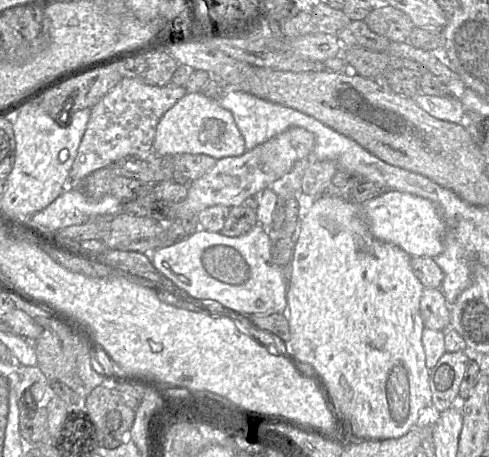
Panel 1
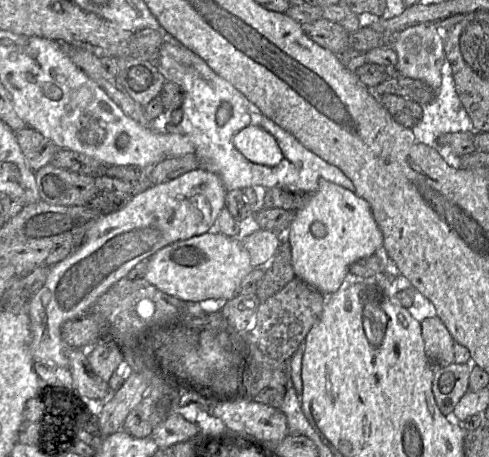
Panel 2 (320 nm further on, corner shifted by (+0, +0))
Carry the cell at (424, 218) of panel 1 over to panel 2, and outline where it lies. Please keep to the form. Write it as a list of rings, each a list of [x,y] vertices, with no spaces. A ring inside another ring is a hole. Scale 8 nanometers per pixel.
[[[320,178],[317,190],[308,196],[301,209],[294,212],[295,217],[286,232],[285,239],[291,248],[295,277],[322,294],[336,292],[349,272],[350,265],[355,261],[382,251],[383,235],[374,220],[369,203],[337,184]]]

